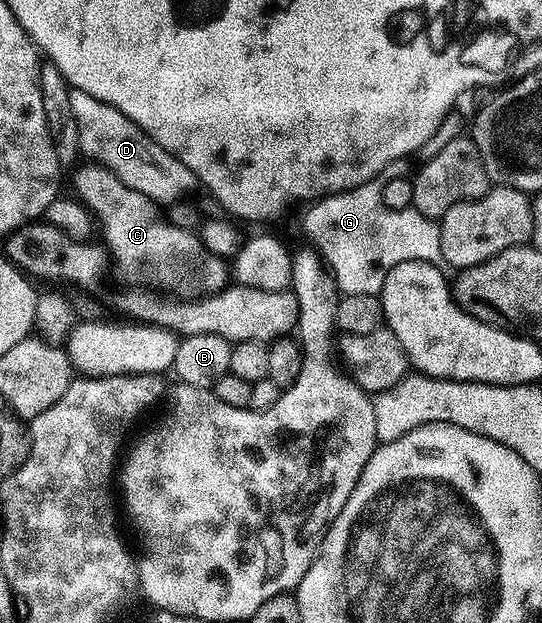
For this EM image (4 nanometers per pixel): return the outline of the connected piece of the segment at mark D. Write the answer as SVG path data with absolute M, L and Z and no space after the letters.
M72 89L69 104L73 107L73 119L77 119L77 135L79 148L84 158L90 159L96 165L103 165L125 187L133 191L141 191L151 201L160 207L182 202L191 188L196 188L197 182L193 171L181 163L169 151L162 149L137 123L130 121L117 107L109 103L101 103L101 99L93 99L93 95L85 95L85 91Z

